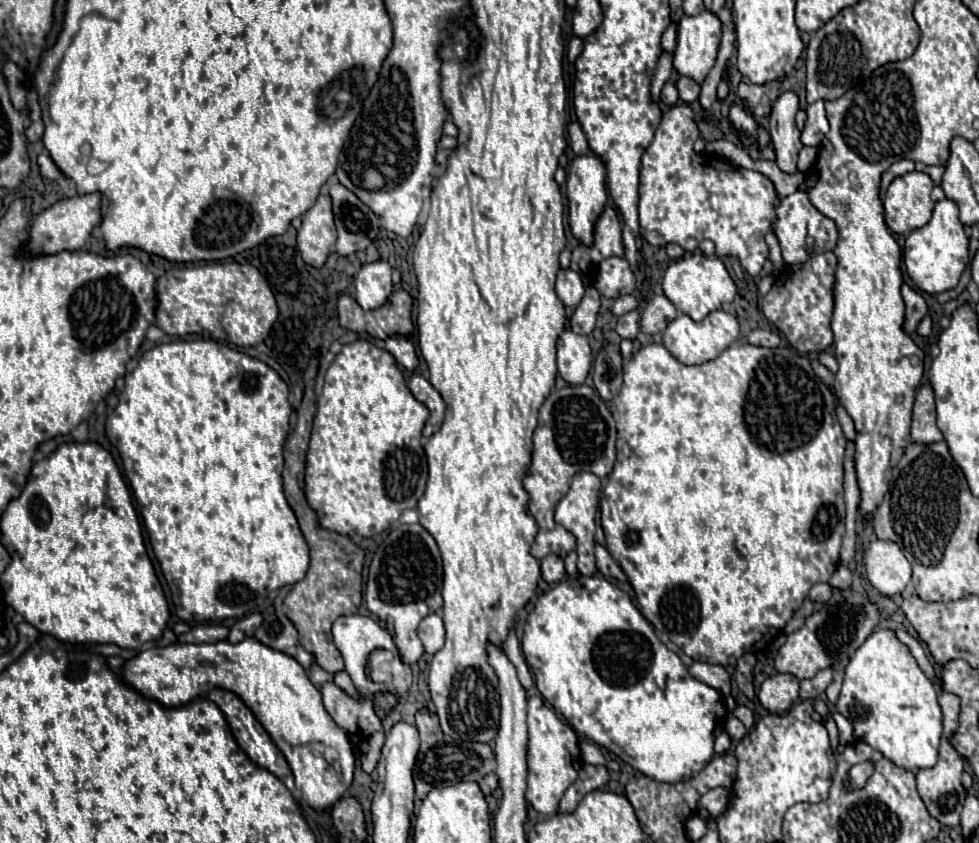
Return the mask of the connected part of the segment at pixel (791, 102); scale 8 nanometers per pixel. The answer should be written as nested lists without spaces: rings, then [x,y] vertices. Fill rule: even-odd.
[[[793,90],[783,92],[773,104],[769,116],[769,132],[777,154],[777,166],[787,172],[797,172],[797,150],[801,150],[799,128],[795,126],[795,114],[799,110],[799,96]]]

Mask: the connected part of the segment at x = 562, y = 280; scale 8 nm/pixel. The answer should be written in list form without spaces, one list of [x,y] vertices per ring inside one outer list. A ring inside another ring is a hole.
[[[561,268],[557,272],[557,282],[555,282],[555,292],[559,296],[559,300],[565,304],[565,306],[577,306],[577,302],[581,302],[583,298],[583,280],[577,272],[573,272],[571,268]]]

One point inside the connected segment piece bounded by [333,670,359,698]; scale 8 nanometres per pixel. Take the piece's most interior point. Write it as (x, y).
(342, 679)

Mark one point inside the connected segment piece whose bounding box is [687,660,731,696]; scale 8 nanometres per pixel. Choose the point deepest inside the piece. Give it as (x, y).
(713, 674)

